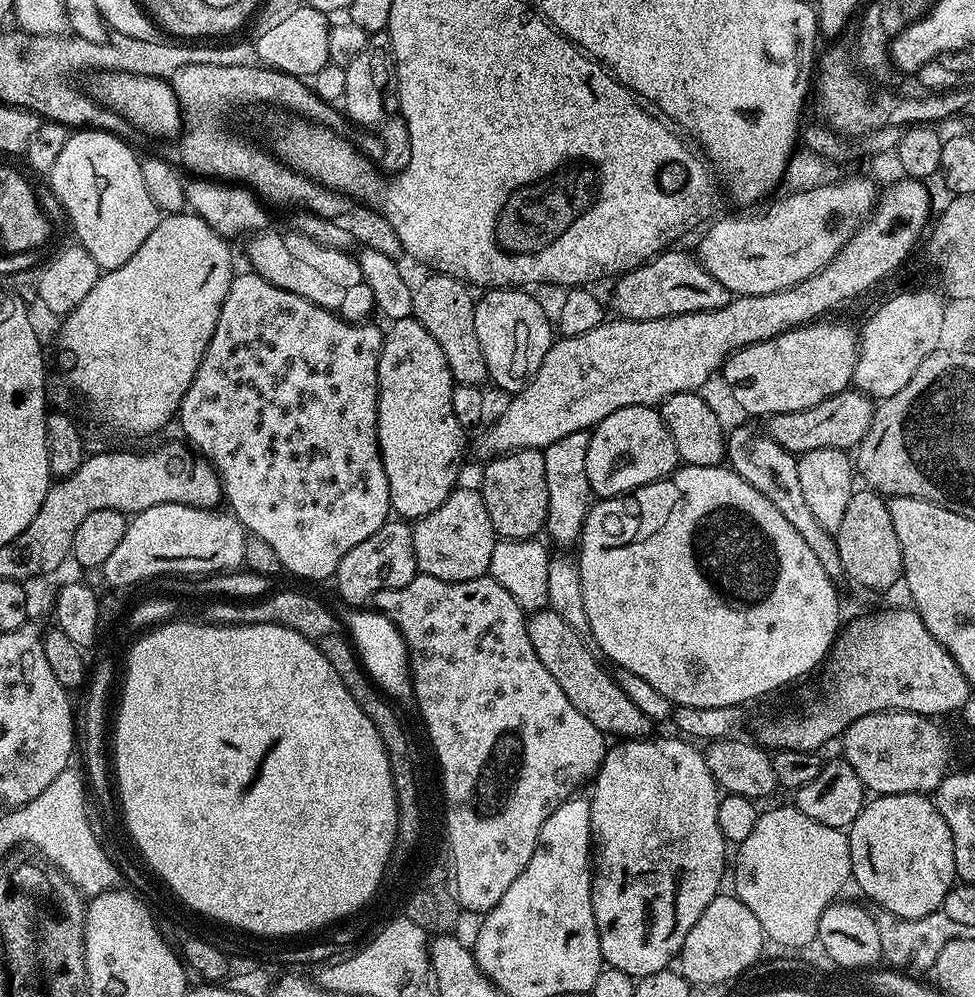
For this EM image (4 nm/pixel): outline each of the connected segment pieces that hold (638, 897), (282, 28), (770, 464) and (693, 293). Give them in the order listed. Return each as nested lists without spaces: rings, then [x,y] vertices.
[[[679,735],[641,738],[639,740],[621,739],[607,749],[600,770],[594,777],[596,789],[590,795],[590,826],[592,827],[592,843],[594,845],[594,871],[592,874],[592,905],[594,906],[594,922],[598,926],[598,942],[602,946],[604,963],[609,968],[626,970],[633,978],[649,976],[655,972],[665,971],[668,964],[677,959],[682,942],[686,942],[686,934],[690,934],[690,926],[702,918],[702,910],[710,906],[714,897],[721,895],[720,883],[724,880],[724,848],[726,841],[722,830],[718,830],[718,806],[722,795],[716,779],[710,774],[710,766],[706,766],[703,751],[693,741]]]
[[[304,2],[298,10],[265,27],[261,36],[255,37],[254,43],[263,67],[276,68],[291,76],[310,78],[330,62],[331,29],[329,13],[314,10]]]
[[[743,426],[727,433],[727,463],[733,472],[746,478],[746,482],[750,482],[750,486],[754,486],[754,490],[758,490],[758,494],[766,494],[766,498],[770,498],[770,502],[774,502],[774,506],[778,506],[778,511],[786,517],[786,522],[790,522],[790,526],[794,526],[794,530],[798,530],[798,534],[802,534],[802,538],[806,538],[806,546],[810,546],[810,550],[814,550],[814,554],[817,555],[818,562],[822,562],[822,568],[826,570],[826,574],[830,574],[833,578],[843,577],[844,567],[842,558],[838,558],[835,535],[827,532],[822,526],[822,522],[818,522],[818,518],[814,518],[810,506],[806,506],[806,498],[802,495],[802,481],[798,478],[797,457],[784,449],[779,442],[773,440],[767,431],[759,432],[758,429],[750,427]]]
[[[665,250],[659,256],[632,268],[629,272],[623,273],[615,281],[616,289],[612,292],[612,304],[616,307],[615,315],[625,320],[653,320],[654,318],[666,318],[677,316],[687,312],[709,312],[715,308],[726,306],[732,299],[732,293],[718,282],[700,264],[695,255],[688,252],[672,252],[676,250]]]

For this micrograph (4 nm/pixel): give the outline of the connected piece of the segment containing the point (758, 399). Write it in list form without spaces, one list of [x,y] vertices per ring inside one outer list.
[[[831,319],[804,324],[769,340],[740,348],[724,363],[722,375],[749,417],[790,414],[817,406],[853,383],[856,357],[860,354],[857,329],[831,324]]]

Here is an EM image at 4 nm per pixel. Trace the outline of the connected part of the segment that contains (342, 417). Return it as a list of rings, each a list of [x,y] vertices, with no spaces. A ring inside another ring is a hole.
[[[245,270],[244,273],[233,275],[230,282],[230,290],[226,294],[226,298],[222,302],[222,310],[218,314],[218,326],[214,326],[214,338],[210,338],[210,346],[206,346],[206,354],[202,354],[202,362],[198,366],[198,370],[194,374],[194,382],[190,382],[190,390],[186,390],[186,394],[180,403],[180,411],[178,413],[178,424],[180,420],[180,428],[184,431],[183,439],[203,459],[212,463],[220,475],[222,485],[222,494],[226,499],[227,507],[230,509],[231,515],[239,520],[243,526],[245,533],[262,538],[274,549],[274,554],[278,554],[278,562],[281,569],[285,573],[293,572],[296,576],[301,576],[304,580],[324,580],[335,577],[338,570],[338,562],[342,562],[342,558],[346,558],[346,553],[354,550],[354,546],[358,546],[358,542],[366,542],[366,538],[370,538],[370,534],[374,534],[374,530],[378,530],[390,519],[390,486],[386,482],[386,470],[382,466],[382,458],[380,457],[380,443],[378,442],[378,410],[376,403],[378,402],[378,362],[380,361],[380,351],[384,345],[384,332],[378,325],[373,322],[353,322],[343,320],[341,316],[335,316],[330,310],[326,310],[322,306],[314,306],[314,302],[310,302],[306,298],[302,298],[298,294],[290,294],[290,290],[282,290],[278,286],[274,286],[270,282],[266,282],[266,278],[262,278],[258,273],[251,270]]]

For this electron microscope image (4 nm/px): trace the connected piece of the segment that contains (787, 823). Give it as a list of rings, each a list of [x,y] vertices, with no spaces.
[[[795,805],[764,811],[757,817],[754,830],[737,847],[733,893],[758,918],[765,937],[782,946],[798,948],[818,938],[821,914],[839,896],[846,882],[851,881],[852,859],[847,835],[839,828],[824,826],[802,814]]]

